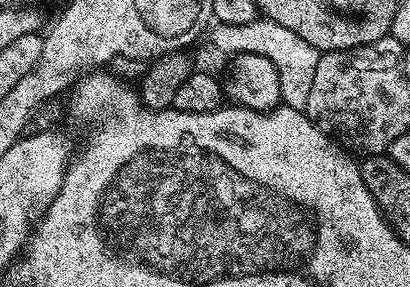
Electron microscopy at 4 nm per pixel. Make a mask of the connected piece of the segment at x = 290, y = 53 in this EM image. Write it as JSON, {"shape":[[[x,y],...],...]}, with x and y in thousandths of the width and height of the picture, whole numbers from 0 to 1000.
{"shape":[[[627,66],[598,87],[529,84],[524,98],[515,105],[517,157],[532,181],[556,185],[554,192],[617,185],[659,206],[678,247],[685,355],[705,380],[734,387],[746,380],[756,303],[763,300],[766,247],[773,244],[783,199],[778,171],[756,164],[756,150],[746,150],[746,136],[737,136],[729,122],[717,122],[717,108],[707,108],[700,94],[678,94],[678,80],[651,66]]]}

